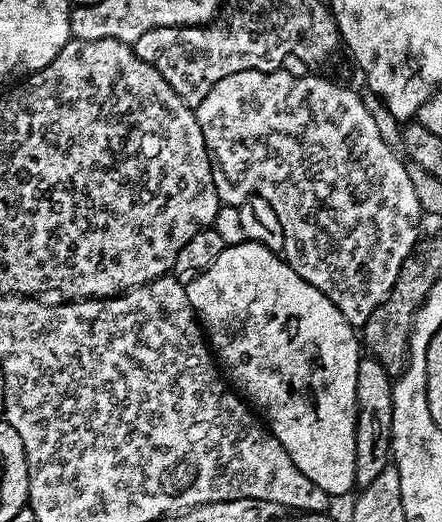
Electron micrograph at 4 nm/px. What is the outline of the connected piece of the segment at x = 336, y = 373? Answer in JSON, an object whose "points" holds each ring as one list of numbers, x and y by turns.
{"points":[[250,242,229,244,225,250,221,250,221,255,218,256,217,262,213,262,213,266,209,266,201,274,186,281,185,287,191,309,195,312,206,339,209,341,209,347,216,361,221,365,226,379,233,382,234,387,258,409,266,427,270,428,272,434,279,439,281,446,285,446,289,458,293,458,297,470,301,470,305,478,312,480,317,487,325,490,332,498,345,495,350,488,354,489,356,487,355,407,357,406,357,366,361,359,361,340,356,329,343,317,336,304,321,290,317,290,317,286,305,282,305,278,297,275,280,253,271,252,265,246]]}

